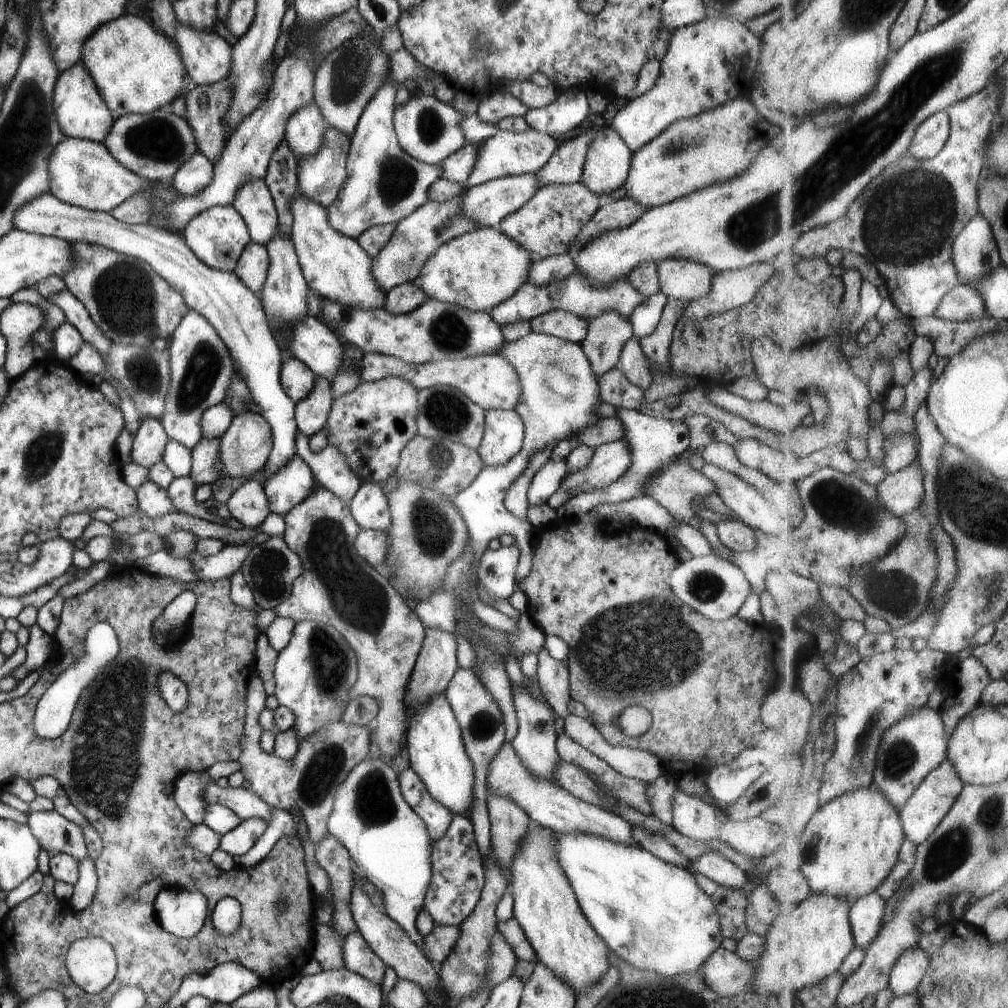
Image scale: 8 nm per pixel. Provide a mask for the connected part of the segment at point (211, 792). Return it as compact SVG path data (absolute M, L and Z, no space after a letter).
M212 782L206 787L202 795L204 800L203 805L220 804L238 814L241 821L255 817L267 822L272 815L270 805L264 803L263 799L253 793L250 787L227 786L219 788Z

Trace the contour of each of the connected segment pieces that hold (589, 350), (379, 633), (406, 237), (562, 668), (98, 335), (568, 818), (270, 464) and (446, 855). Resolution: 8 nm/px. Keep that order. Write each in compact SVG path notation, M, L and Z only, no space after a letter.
M613 309L603 310L587 321L588 327L579 346L592 375L598 377L607 369L616 367L621 347L632 335L632 326L626 316Z
M315 483L311 487L311 492L284 514L284 531L281 537L299 557L302 569L301 574L292 580L289 596L272 609L277 617L290 618L295 622L317 621L331 625L349 643L355 651L357 676L343 704L346 706L352 698L359 695L377 699L379 708L370 724L370 747L388 760L405 745L407 728L404 723L405 707L402 698L407 679L424 639L425 627L413 609L389 583L385 574L373 568L357 554L354 549L354 539L359 529L351 516L348 502L343 502L323 485Z
M463 186L462 191L443 202L426 199L412 213L396 222L389 240L376 255L372 255L370 273L374 276L373 280L383 294L402 282L416 280L423 263L438 246L457 235L479 227L477 223L464 217L460 211L460 202L466 190L467 187Z
M541 647L537 652L536 685L539 687L544 702L562 719L569 715L566 702L571 699L569 694L568 670L564 661L551 658Z
M63 289L47 300L61 309L65 322L74 326L79 331L82 340L90 344L103 360L110 349L111 341L93 324L81 302L67 289Z
M505 741L501 744L500 749L497 750L496 755L489 759L487 765L485 786L489 793L495 796L508 798L514 802L519 808L525 811L525 814L533 821L533 824L539 824L541 827L547 827L559 833L591 833L594 835L601 835L612 841L620 842L624 845L635 845L639 847L632 839L631 824L621 817L614 815L611 811L606 811L601 807L596 807L593 803L589 804L585 801L575 798L569 794L564 788L561 788L557 783L542 779L541 777L534 777L519 760L519 757L514 753L511 743Z
M49 192L23 203L14 211L14 228L26 233L60 238L70 243L80 242L102 246L133 257L151 265L175 293L181 294L189 309L207 320L223 340L233 365L248 386L252 400L261 408L261 416L270 426L271 448L262 468L265 480L295 455L294 421L295 403L285 394L279 382L282 353L269 330L260 298L252 293L233 272L220 271L205 266L185 244L182 234L167 233L153 225L141 223L126 225L103 211L88 211L86 208L67 204Z
M461 815L452 816L443 836L432 841L430 861L432 875L424 894L422 907L429 913L435 925L458 926L476 907L484 885L482 858L469 819Z

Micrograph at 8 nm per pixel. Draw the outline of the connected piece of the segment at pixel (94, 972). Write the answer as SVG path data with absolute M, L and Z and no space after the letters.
M101 937L72 941L65 962L73 985L85 993L99 993L116 978L116 954Z

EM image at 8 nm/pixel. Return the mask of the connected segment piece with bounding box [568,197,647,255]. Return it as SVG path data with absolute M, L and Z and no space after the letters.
M623 197L614 201L603 201L595 214L582 225L577 233L576 240L568 249L569 254L579 250L589 242L590 238L597 236L603 231L612 231L628 227L645 212L642 204L635 202L631 197Z

